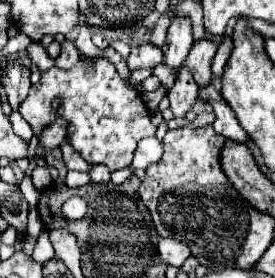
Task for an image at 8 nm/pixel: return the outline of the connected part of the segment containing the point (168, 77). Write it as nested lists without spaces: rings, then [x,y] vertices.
[[[159,65],[159,67],[155,67],[153,69],[153,75],[157,75],[167,87],[171,87],[173,85],[173,81],[175,81],[175,75],[177,75],[177,71],[173,71],[171,67],[167,69],[167,65]]]

